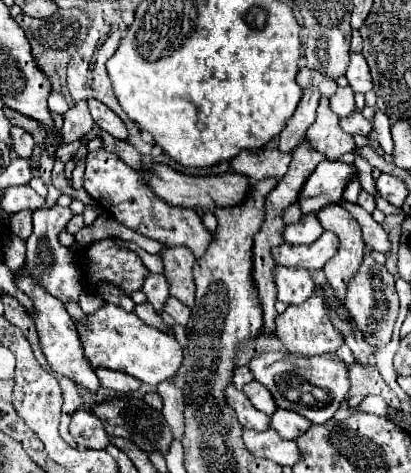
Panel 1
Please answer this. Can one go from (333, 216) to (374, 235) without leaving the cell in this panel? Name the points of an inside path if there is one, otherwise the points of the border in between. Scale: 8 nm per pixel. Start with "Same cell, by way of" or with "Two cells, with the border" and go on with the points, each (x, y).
Two cells, with the border (338, 204), (340, 207), (343, 207), (343, 210), (347, 211), (347, 214), (351, 215), (351, 218), (355, 219), (355, 222), (359, 223), (368, 249)

